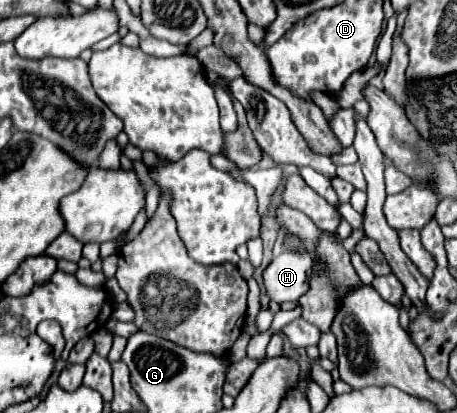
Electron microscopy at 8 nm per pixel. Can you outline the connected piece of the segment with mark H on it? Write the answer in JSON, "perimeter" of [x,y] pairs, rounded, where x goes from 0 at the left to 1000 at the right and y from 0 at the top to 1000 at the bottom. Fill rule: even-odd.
{"perimeter":[[[621,608],[573,656],[573,685],[591,729],[652,729],[674,700],[678,661],[683,632],[674,617],[643,617]]]}

